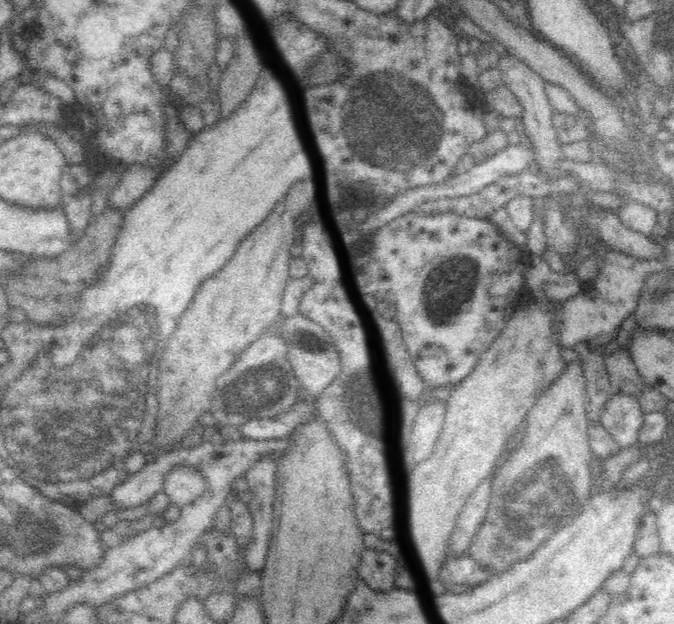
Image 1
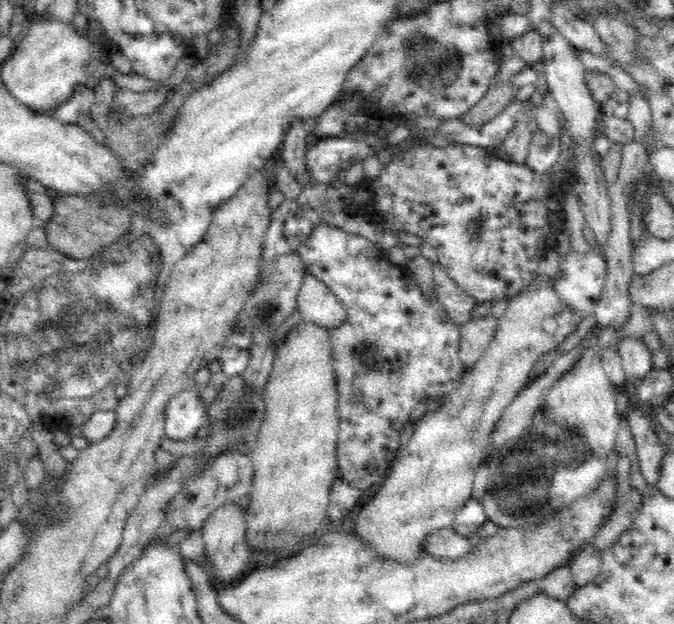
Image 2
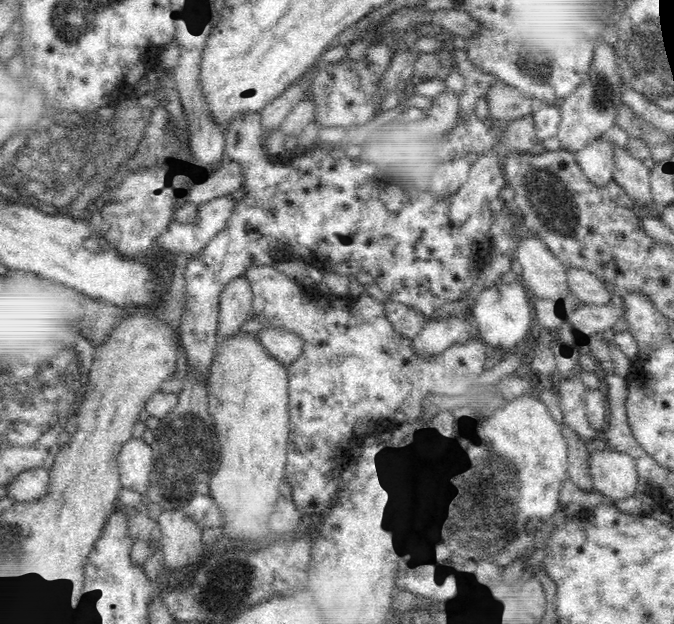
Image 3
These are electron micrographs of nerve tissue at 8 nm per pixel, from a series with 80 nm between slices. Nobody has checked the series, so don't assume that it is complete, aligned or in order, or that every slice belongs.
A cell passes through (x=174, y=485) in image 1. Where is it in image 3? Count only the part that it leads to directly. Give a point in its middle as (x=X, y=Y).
(x=136, y=462)

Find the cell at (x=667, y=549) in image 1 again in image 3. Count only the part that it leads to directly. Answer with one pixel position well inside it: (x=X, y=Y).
(x=613, y=473)

